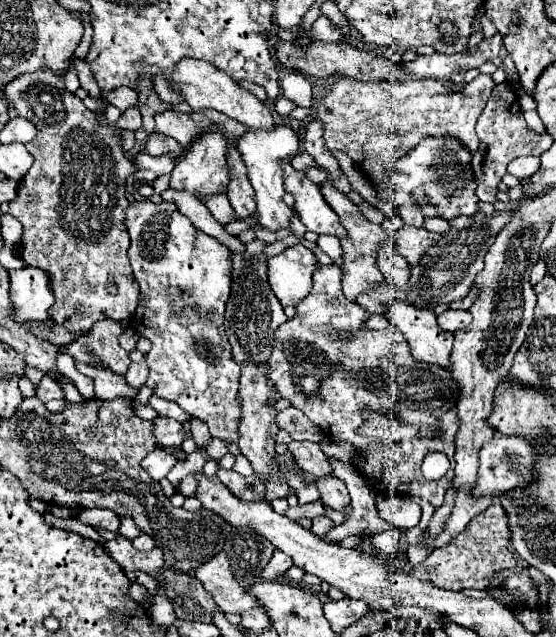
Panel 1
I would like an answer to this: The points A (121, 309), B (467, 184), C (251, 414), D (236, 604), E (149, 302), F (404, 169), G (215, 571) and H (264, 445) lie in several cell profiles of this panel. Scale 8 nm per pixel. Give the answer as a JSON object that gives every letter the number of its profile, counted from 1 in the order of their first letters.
{"A":1,"B":2,"C":3,"D":4,"E":5,"F":2,"G":4,"H":3}

